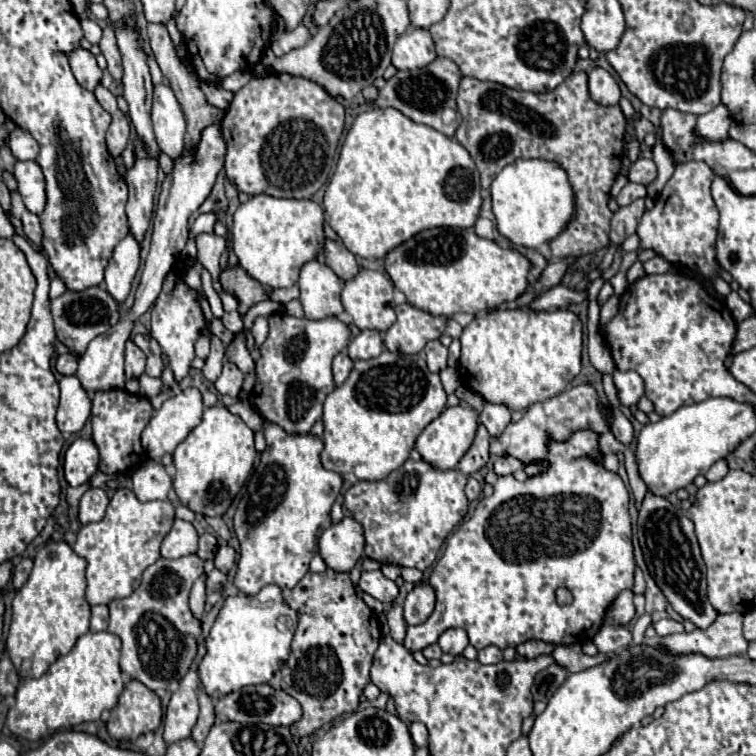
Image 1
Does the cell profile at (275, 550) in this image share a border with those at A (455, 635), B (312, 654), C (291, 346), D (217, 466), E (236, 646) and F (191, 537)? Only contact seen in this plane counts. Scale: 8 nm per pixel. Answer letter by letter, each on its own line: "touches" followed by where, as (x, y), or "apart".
A: apart
B: touches (297, 583)
C: touches (285, 430)
D: touches (249, 474)
E: touches (261, 589)
F: apart

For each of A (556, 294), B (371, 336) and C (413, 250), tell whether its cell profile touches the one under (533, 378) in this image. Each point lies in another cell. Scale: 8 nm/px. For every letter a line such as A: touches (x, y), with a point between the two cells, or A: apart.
A: touches (546, 310)
B: apart
C: touches (483, 312)

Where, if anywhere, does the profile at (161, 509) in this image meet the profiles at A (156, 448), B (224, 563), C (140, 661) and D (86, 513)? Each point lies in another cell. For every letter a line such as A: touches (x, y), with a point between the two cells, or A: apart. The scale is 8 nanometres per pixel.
A: apart
B: apart
C: touches (139, 584)
D: touches (100, 519)

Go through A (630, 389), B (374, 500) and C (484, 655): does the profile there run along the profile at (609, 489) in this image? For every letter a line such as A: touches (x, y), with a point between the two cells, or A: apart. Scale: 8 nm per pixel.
A: apart
B: touches (446, 540)
C: touches (490, 645)

